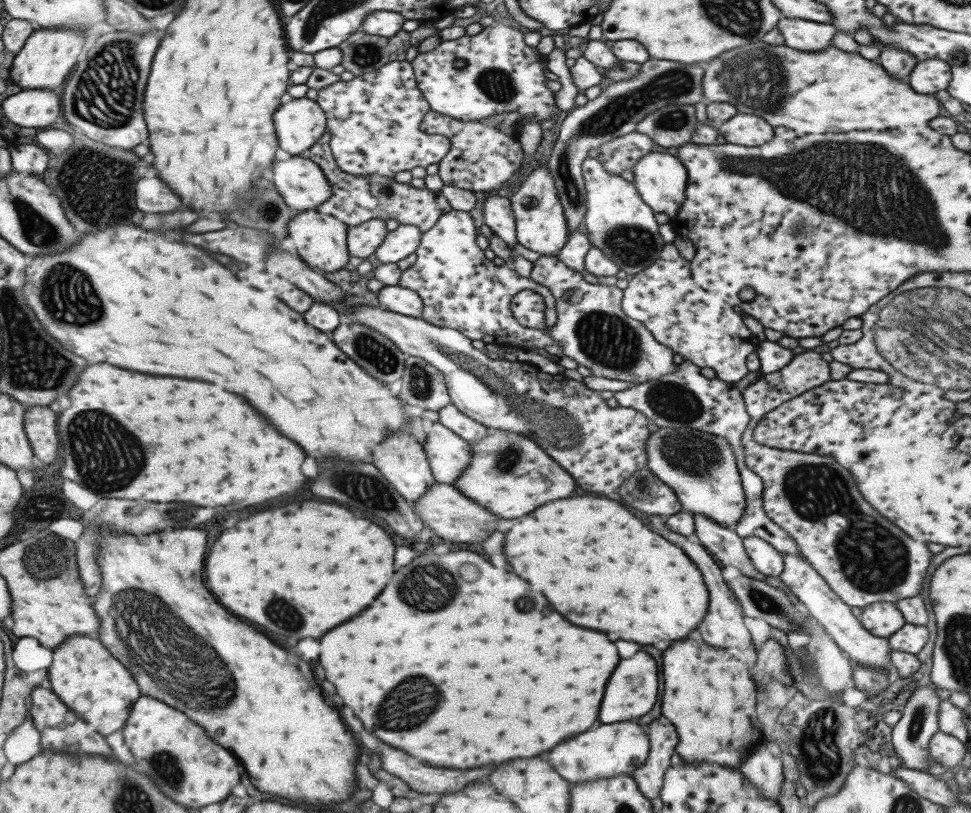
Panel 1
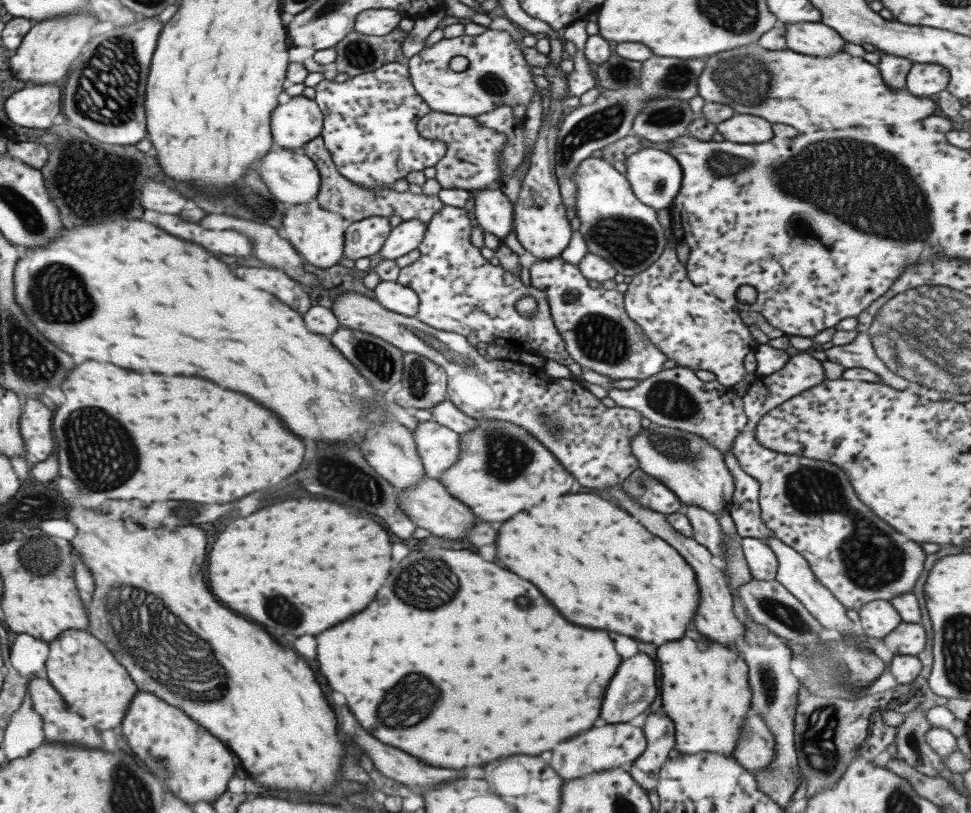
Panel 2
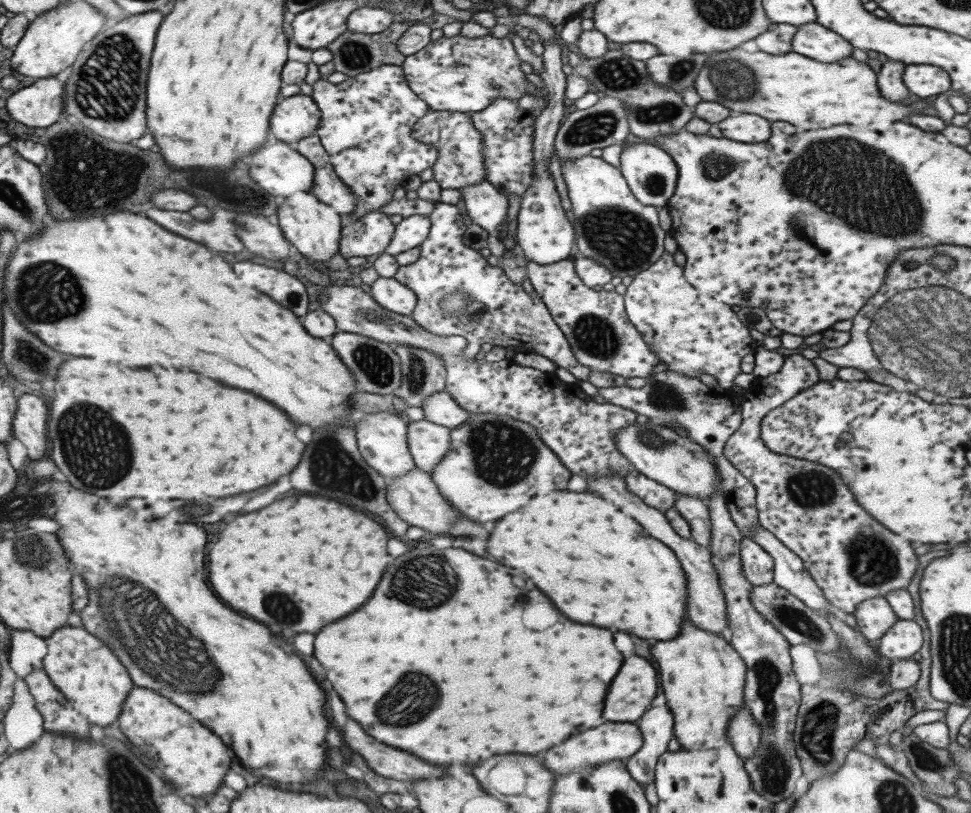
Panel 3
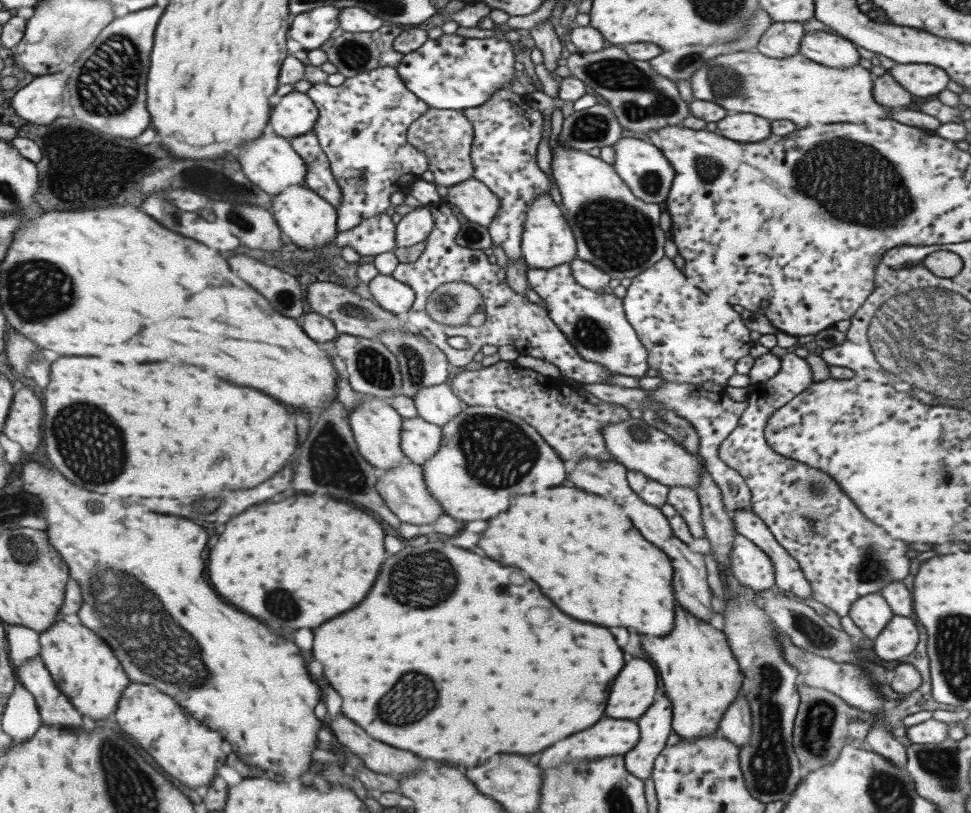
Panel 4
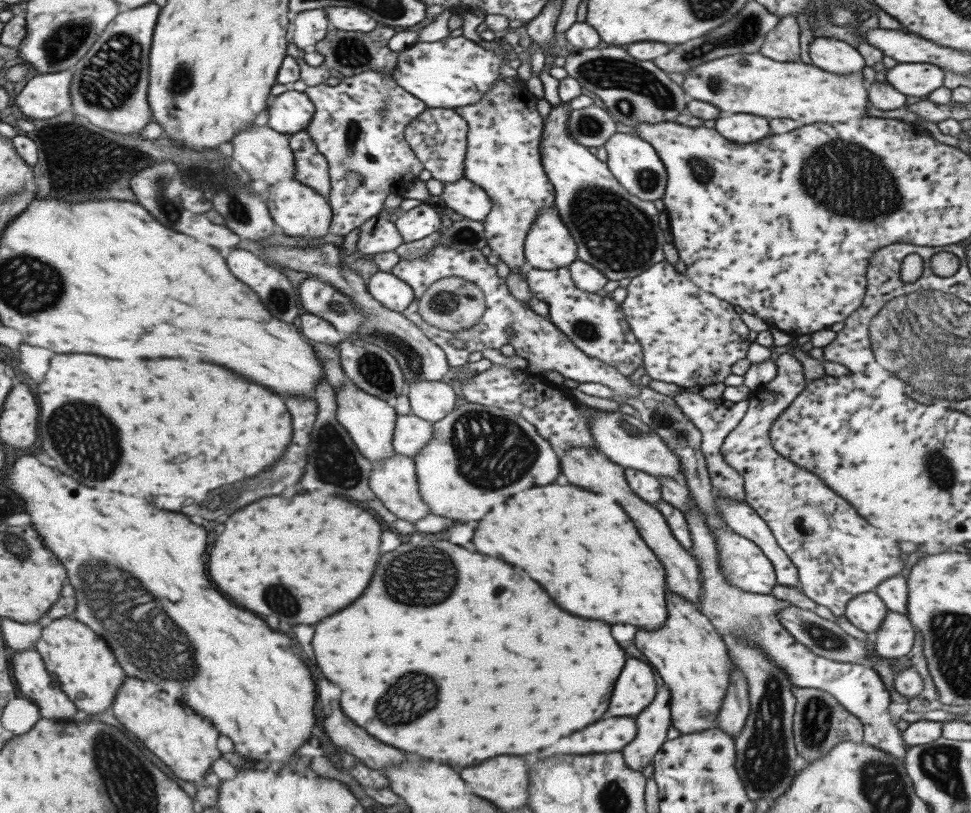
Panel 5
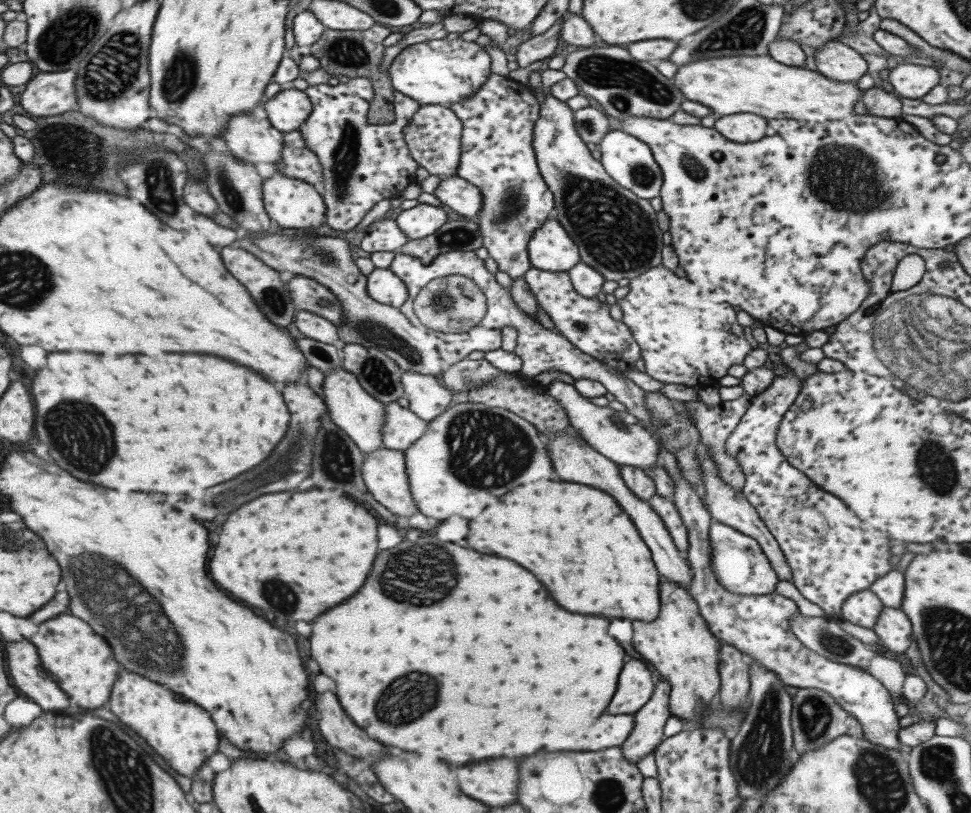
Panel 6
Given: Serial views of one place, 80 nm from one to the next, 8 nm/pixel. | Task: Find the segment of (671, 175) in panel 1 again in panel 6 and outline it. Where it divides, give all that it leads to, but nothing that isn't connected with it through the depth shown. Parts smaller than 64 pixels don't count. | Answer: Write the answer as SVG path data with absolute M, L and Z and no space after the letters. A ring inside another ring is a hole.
M610 130L603 134L596 144L599 150L599 162L603 170L623 188L639 198L650 200L658 196L662 178L658 164L653 160L650 148L640 140L622 130Z

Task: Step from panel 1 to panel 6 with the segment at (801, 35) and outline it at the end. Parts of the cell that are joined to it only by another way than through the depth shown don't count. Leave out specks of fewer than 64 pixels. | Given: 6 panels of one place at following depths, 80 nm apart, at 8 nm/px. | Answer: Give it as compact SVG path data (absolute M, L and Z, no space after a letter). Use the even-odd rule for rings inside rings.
M830 40L815 50L816 71L825 78L856 83L867 72L861 55L839 41Z

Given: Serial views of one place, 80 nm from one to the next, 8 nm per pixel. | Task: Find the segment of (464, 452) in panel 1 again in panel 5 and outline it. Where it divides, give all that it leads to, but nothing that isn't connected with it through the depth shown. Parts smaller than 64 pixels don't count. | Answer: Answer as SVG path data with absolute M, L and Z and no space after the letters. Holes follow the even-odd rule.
M410 412L405 415L396 414L391 435L392 449L395 454L408 456L411 459L427 441L430 441L431 433L430 422Z

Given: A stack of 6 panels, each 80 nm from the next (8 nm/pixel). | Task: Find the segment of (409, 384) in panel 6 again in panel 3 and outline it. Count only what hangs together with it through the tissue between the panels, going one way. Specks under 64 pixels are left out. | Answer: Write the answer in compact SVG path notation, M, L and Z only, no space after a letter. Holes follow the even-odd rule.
M444 389L424 399L421 410L423 410L424 419L429 422L452 429L467 420L468 412L457 406L451 400L451 395Z

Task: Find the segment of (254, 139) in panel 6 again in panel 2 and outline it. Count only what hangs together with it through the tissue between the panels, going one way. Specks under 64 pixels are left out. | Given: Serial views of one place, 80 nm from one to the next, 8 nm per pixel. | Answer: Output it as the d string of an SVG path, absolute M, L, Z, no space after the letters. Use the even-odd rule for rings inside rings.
M278 147L269 151L255 168L260 171L261 179L269 187L269 192L286 205L296 205L297 203L307 203L311 199L319 196L321 180L319 168L315 162L304 153L290 151L289 149Z

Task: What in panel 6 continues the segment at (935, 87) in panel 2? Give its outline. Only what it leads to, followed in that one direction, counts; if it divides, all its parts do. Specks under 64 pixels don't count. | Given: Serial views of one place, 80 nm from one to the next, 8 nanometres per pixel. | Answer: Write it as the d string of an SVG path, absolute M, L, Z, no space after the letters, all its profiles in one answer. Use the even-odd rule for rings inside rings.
M901 64L883 74L894 92L903 99L920 99L939 82L938 70L929 66Z

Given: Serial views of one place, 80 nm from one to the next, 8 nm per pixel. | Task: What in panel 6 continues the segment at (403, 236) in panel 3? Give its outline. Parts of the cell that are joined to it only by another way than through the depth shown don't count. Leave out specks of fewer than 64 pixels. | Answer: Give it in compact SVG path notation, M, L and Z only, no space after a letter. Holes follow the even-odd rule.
M418 203L412 208L402 210L395 217L399 230L408 239L429 236L445 222L445 219L443 206L438 207L425 203Z

